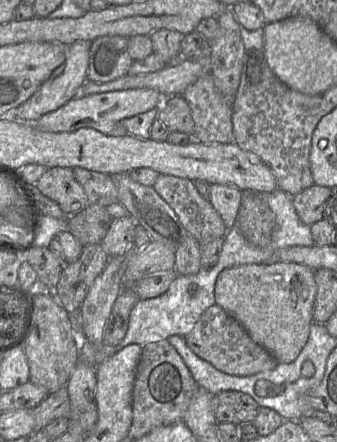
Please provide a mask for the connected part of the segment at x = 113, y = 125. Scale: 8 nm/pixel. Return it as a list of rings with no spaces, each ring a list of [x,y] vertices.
[[[127,89],[74,97],[55,111],[44,114],[35,123],[40,131],[73,132],[80,128],[93,128],[104,135],[121,137],[128,134],[123,120],[160,106],[164,97],[154,89]]]

